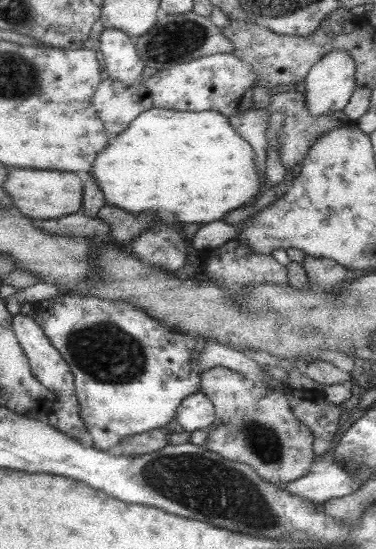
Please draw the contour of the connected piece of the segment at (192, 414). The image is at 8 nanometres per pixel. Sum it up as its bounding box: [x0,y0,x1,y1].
[175,390,216,432]

